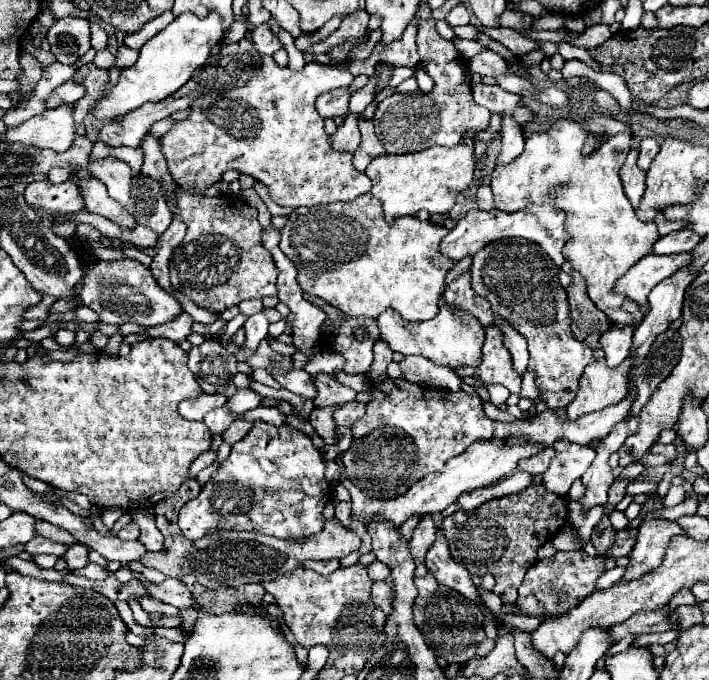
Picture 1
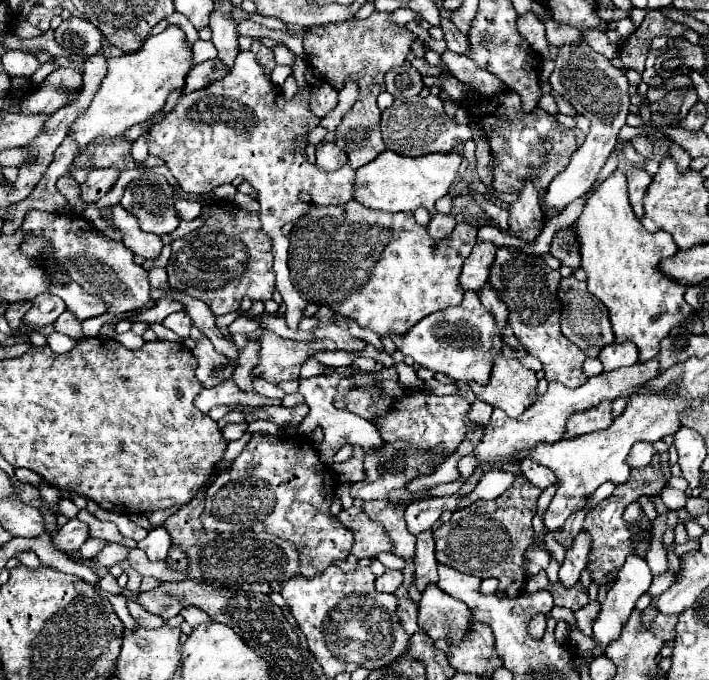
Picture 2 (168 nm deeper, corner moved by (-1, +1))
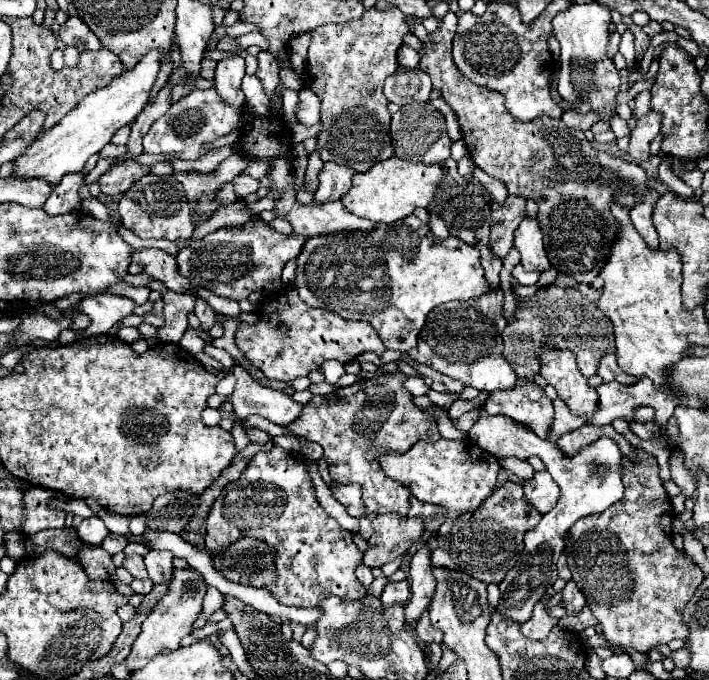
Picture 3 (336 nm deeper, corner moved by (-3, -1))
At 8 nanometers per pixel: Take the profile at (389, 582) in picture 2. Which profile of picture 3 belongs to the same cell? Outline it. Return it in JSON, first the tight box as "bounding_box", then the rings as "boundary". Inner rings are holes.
{"bounding_box":[381,581,409,605],"boundary":[[[397,581],[397,583],[387,583],[381,595],[383,605],[395,605],[395,603],[407,603],[409,601],[409,583],[407,581]]]}

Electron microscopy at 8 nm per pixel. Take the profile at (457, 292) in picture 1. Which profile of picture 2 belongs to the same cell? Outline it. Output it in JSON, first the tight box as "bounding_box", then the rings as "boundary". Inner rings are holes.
{"bounding_box":[459,243,497,293],"boundary":[[[477,243],[473,247],[473,251],[465,259],[461,275],[459,275],[459,285],[463,291],[481,293],[481,289],[487,283],[489,265],[493,263],[495,251],[497,251],[497,247],[493,243]]]}

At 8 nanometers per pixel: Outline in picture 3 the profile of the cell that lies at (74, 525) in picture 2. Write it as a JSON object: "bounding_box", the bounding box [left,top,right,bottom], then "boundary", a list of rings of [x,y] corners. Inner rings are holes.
{"bounding_box":[77,515,109,545],"boundary":[[[93,515],[93,517],[81,521],[81,525],[77,527],[77,533],[79,533],[79,537],[81,537],[85,543],[89,543],[89,545],[99,545],[99,543],[107,537],[109,531],[107,531],[105,523],[103,523],[97,515]]]}

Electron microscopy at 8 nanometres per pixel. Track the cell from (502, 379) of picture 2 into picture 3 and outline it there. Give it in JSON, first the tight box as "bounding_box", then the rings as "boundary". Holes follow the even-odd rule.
{"bounding_box":[483,381,553,439],"boundary":[[[533,381],[517,383],[511,391],[495,391],[483,407],[489,415],[507,415],[527,423],[537,437],[547,439],[547,427],[553,419],[553,403]]]}

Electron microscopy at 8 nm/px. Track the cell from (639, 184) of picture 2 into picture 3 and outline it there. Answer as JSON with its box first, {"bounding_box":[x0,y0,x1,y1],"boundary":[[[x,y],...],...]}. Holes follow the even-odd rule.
{"bounding_box":[631,189,659,249],"boundary":[[[649,189],[643,197],[643,201],[639,205],[635,205],[631,209],[631,221],[633,221],[633,227],[637,229],[637,233],[645,239],[645,243],[651,247],[651,249],[657,249],[659,247],[659,237],[657,237],[657,231],[651,223],[651,211],[655,207],[655,199],[659,199],[657,191]]]}

